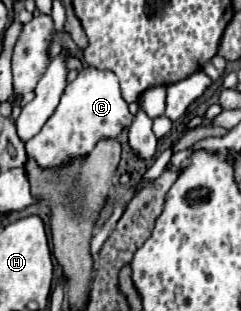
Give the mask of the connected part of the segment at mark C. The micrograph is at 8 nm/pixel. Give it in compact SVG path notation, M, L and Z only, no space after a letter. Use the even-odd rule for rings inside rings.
M86 66L78 72L76 80L70 82L62 94L62 100L44 128L26 142L26 152L42 168L66 164L70 158L86 156L94 144L102 138L116 138L132 122L128 104L120 96L120 82L114 72Z

